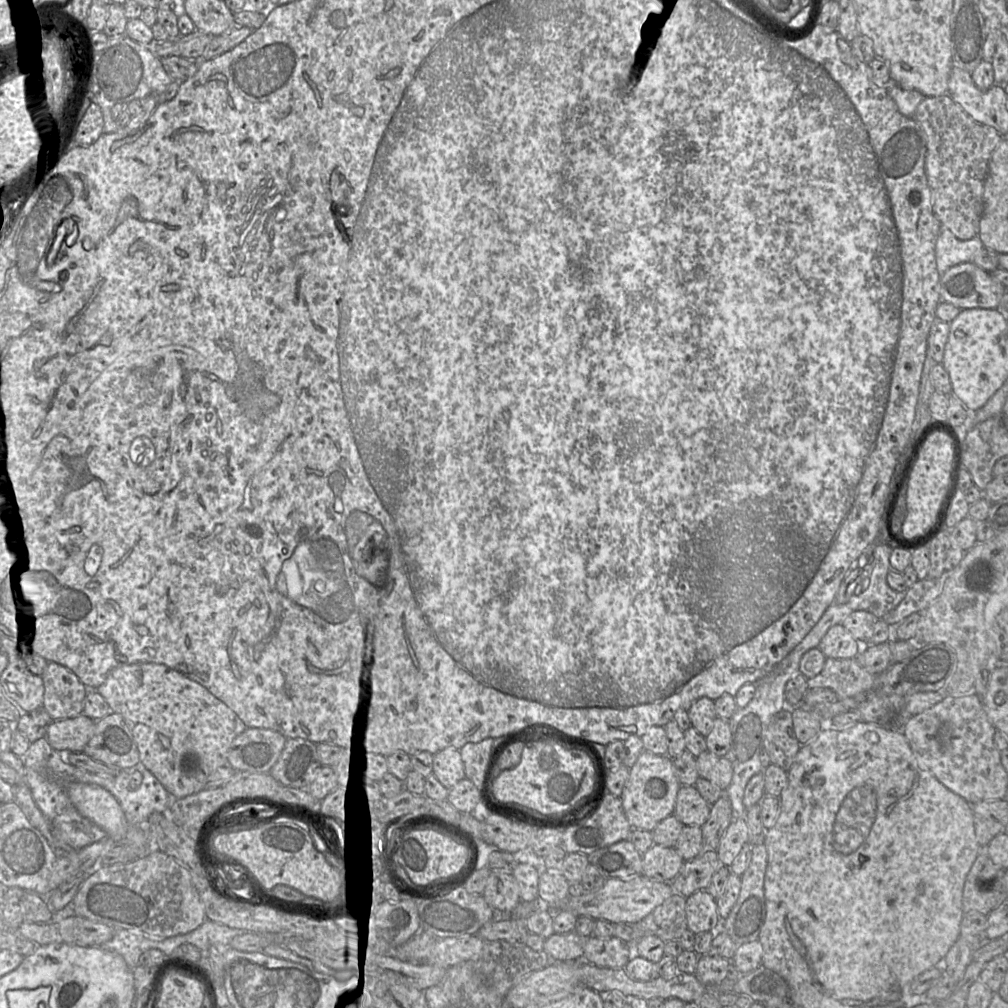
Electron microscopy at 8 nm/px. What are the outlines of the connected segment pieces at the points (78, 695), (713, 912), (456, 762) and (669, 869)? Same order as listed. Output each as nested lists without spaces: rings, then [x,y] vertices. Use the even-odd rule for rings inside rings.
[[[50,662],[42,678],[45,686],[43,708],[54,721],[83,715],[84,701],[90,688],[74,672]]]
[[[700,890],[687,898],[687,930],[694,933],[717,931],[721,925],[716,898]]]
[[[445,748],[433,755],[432,774],[448,790],[465,778],[460,749]]]
[[[654,844],[643,854],[643,875],[660,882],[672,882],[684,864],[675,847]]]

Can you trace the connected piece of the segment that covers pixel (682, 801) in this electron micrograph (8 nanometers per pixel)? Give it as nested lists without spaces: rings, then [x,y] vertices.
[[[682,786],[677,795],[673,815],[684,826],[702,827],[709,817],[710,807],[695,786]]]

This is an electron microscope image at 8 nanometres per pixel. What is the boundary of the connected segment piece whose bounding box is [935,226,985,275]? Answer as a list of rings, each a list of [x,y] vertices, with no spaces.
[[[941,226],[935,248],[937,269],[942,275],[953,266],[972,262],[974,256],[984,248],[978,236],[960,240],[949,229]]]

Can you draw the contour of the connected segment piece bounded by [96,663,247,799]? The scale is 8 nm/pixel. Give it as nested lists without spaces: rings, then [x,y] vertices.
[[[123,664],[97,688],[114,713],[120,714],[136,742],[140,763],[178,799],[205,789],[214,772],[227,765],[232,741],[247,727],[204,686],[163,664]]]

